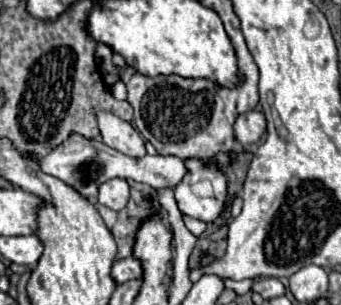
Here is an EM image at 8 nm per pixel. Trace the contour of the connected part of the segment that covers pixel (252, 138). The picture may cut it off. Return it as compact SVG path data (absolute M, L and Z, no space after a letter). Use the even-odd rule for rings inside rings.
M249 111L249 113L243 113L241 117L237 117L233 129L235 129L235 139L241 143L241 145L251 145L251 143L257 143L259 137L265 133L265 127L267 127L267 121L265 121L265 115L261 111Z

